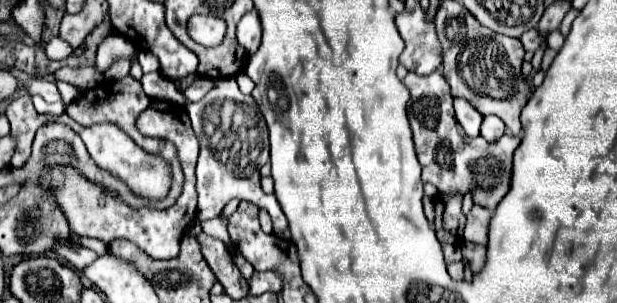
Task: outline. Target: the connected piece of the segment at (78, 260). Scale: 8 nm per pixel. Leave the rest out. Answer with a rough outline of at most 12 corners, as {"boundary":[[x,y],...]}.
{"boundary":[[60,242],[56,254],[66,258],[78,272],[90,266],[94,250]]}

